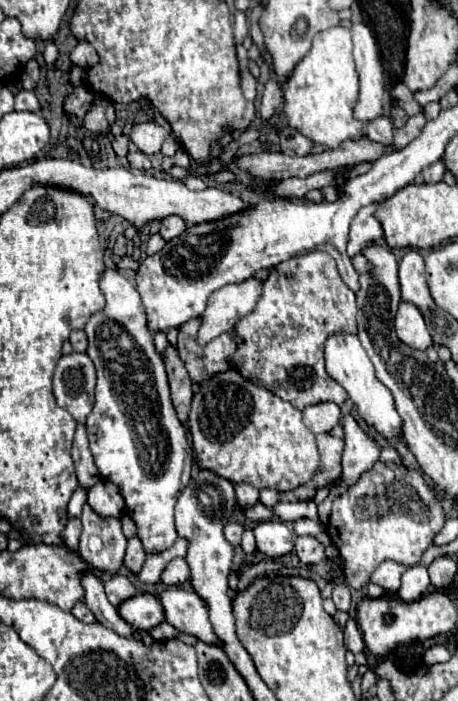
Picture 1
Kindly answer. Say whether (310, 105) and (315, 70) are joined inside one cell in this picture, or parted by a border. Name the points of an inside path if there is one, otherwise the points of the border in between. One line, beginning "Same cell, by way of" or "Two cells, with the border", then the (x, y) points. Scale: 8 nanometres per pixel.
Same cell, by way of (307, 100), (320, 81)

